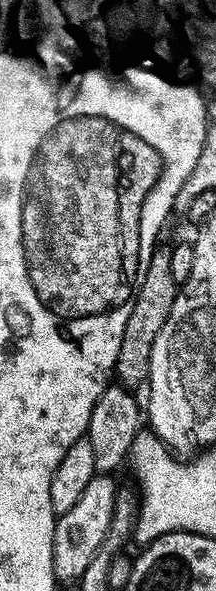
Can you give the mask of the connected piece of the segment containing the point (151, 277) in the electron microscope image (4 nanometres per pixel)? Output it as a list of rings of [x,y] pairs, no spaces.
[[[163,245],[157,246],[152,252],[146,269],[140,275],[140,286],[136,288],[136,304],[130,309],[130,317],[126,321],[126,329],[120,338],[120,348],[116,358],[114,375],[124,387],[136,389],[148,377],[150,365],[150,349],[154,349],[154,337],[158,337],[162,325],[166,325],[166,317],[170,317],[170,309],[176,300],[178,285],[173,278],[171,269],[171,250]]]

